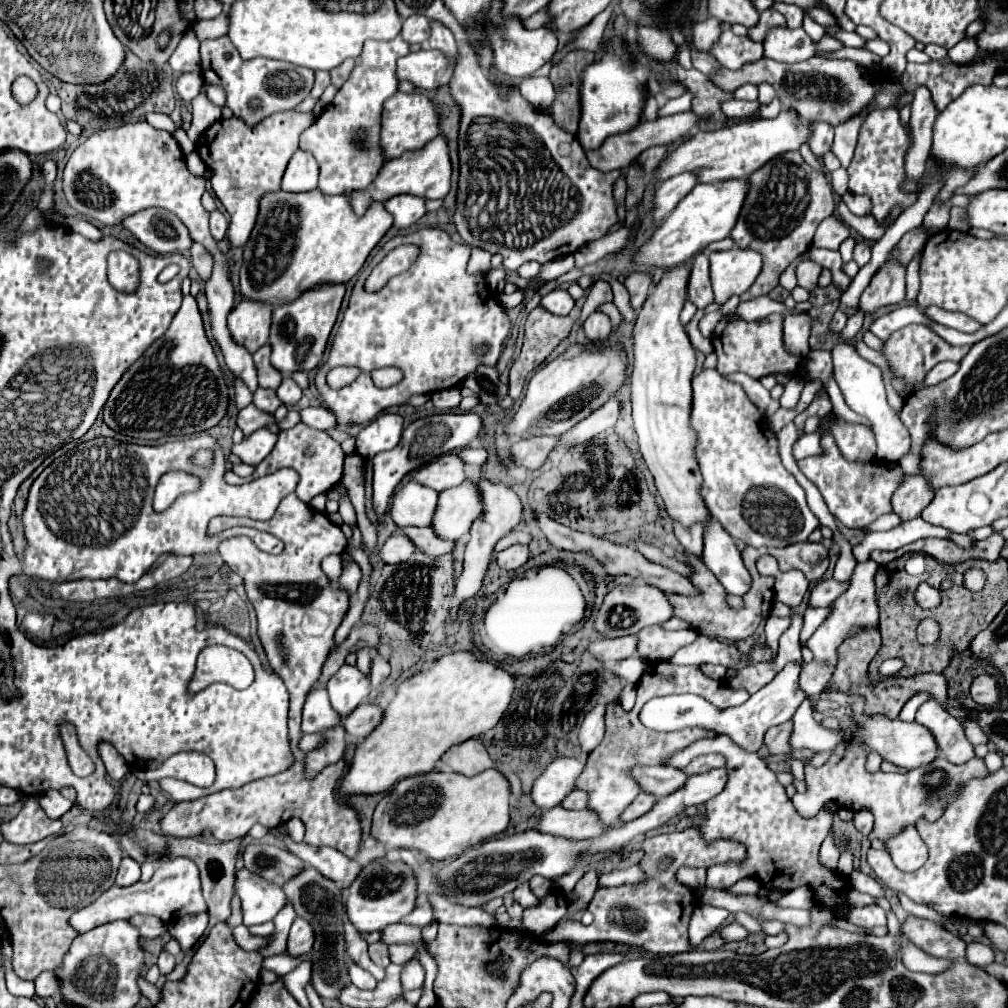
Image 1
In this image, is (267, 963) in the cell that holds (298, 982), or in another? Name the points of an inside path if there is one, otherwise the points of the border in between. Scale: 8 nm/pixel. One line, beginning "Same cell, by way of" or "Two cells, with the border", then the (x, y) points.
Two cells, with the border (280, 978), (284, 977), (286, 974), (288, 974), (288, 972), (294, 970), (294, 968), (296, 968), (296, 966), (299, 966), (305, 959), (309, 959)

